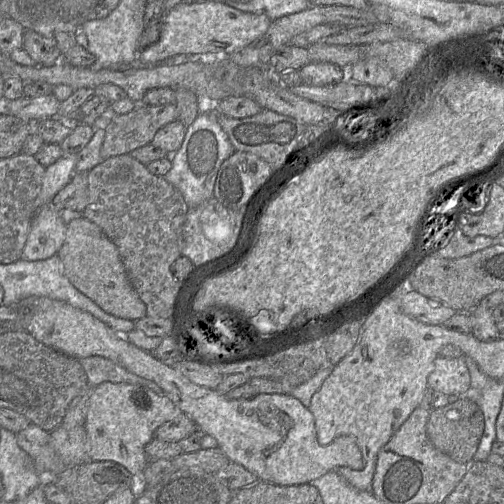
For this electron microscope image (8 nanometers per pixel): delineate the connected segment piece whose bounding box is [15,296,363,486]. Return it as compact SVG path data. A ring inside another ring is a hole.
M29 296L17 303L16 327L29 333L39 342L54 350L76 359L101 356L124 367L129 372L158 384L178 409L189 416L199 429L217 440L218 447L226 454L230 462L242 465L260 481L281 486L311 483L326 473L339 467L353 470L363 468L361 451L352 435L335 438L332 443L321 446L316 438L315 420L310 410L289 394L258 394L248 399L229 399L215 389L194 384L177 372L170 364L157 359L151 352L141 350L121 335L108 327L90 313L70 304L47 297Z

